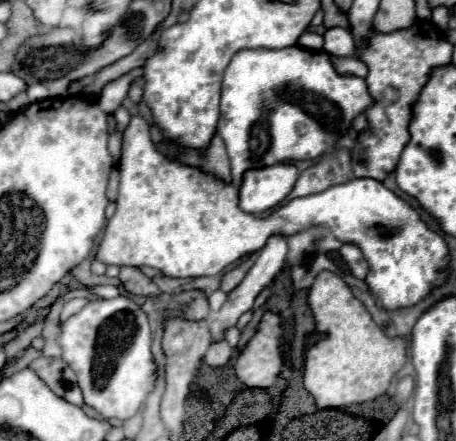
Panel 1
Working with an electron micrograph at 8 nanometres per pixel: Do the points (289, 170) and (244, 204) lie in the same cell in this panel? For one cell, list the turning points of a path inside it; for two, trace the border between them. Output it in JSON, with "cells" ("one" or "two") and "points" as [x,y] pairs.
{"cells":"one","points":[[278,192]]}

